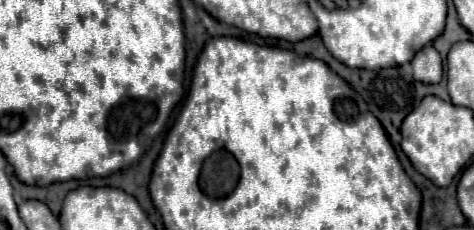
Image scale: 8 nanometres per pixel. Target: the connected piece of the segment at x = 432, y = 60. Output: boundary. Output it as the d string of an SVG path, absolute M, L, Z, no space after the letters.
M432 44L424 46L414 58L412 58L412 70L414 78L424 84L436 84L442 80L442 60L440 54Z

